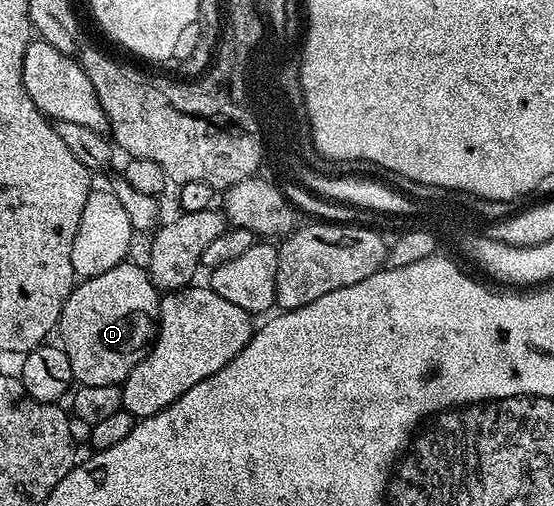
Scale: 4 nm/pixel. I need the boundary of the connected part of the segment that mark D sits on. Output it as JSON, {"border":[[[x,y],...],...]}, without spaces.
{"border":[[[127,260],[108,268],[108,272],[100,272],[100,276],[83,278],[75,285],[58,317],[56,334],[62,337],[60,345],[68,356],[68,364],[72,364],[75,383],[118,386],[154,345],[159,325],[160,291],[145,265],[137,266],[133,260]]]}

